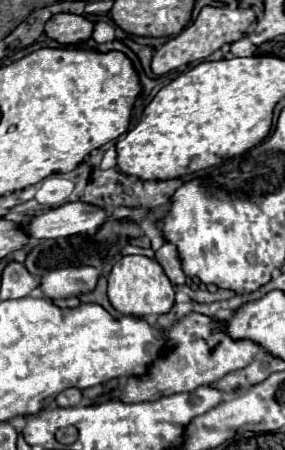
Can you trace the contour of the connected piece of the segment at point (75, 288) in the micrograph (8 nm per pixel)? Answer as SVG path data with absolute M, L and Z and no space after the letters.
M65 267L51 271L41 279L41 291L47 299L67 299L91 293L101 275L99 267Z

